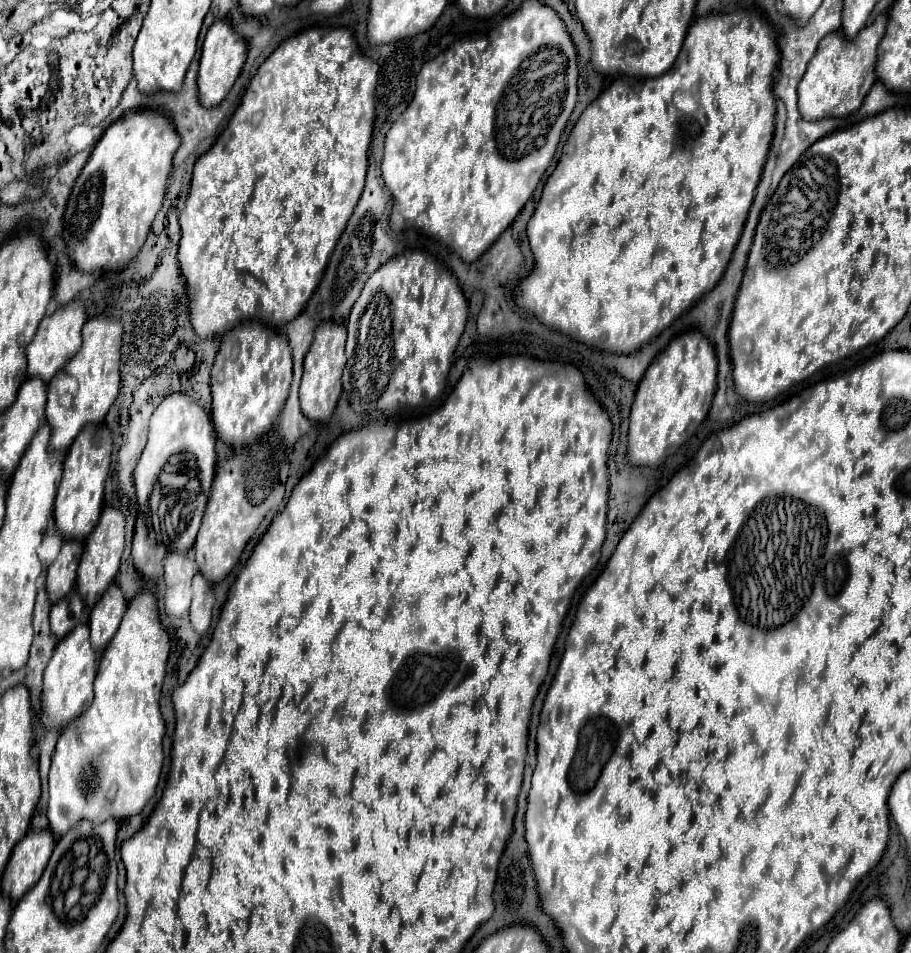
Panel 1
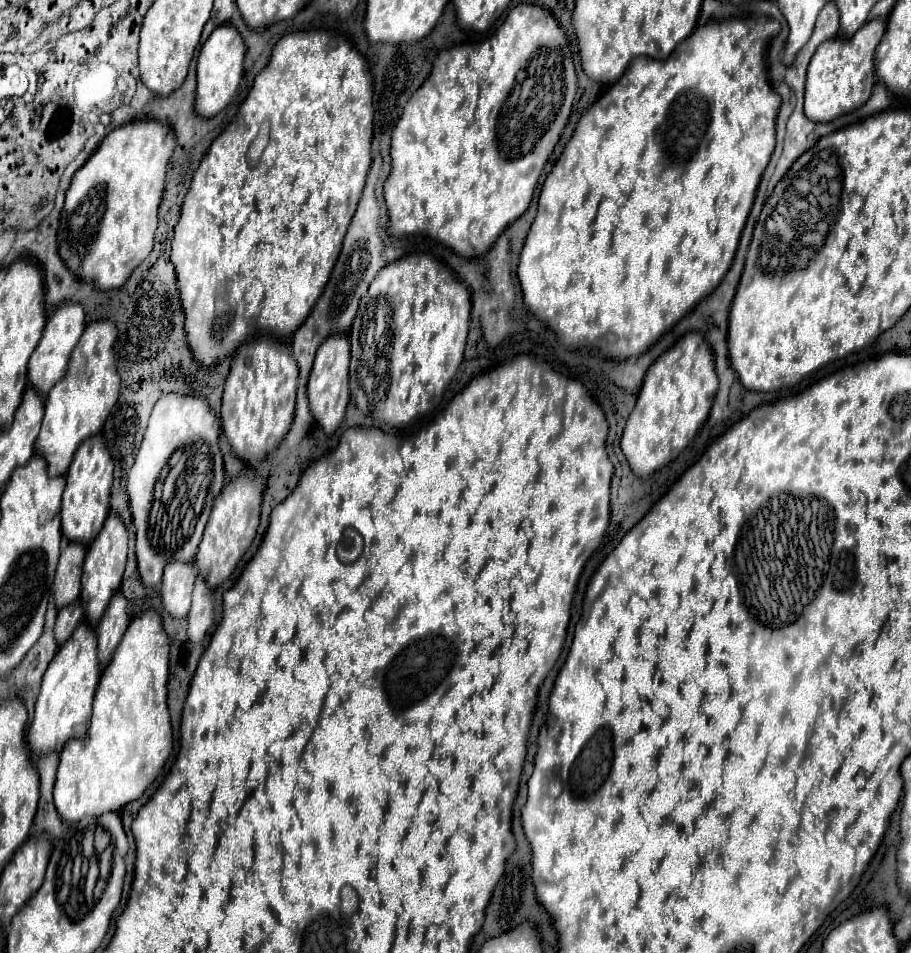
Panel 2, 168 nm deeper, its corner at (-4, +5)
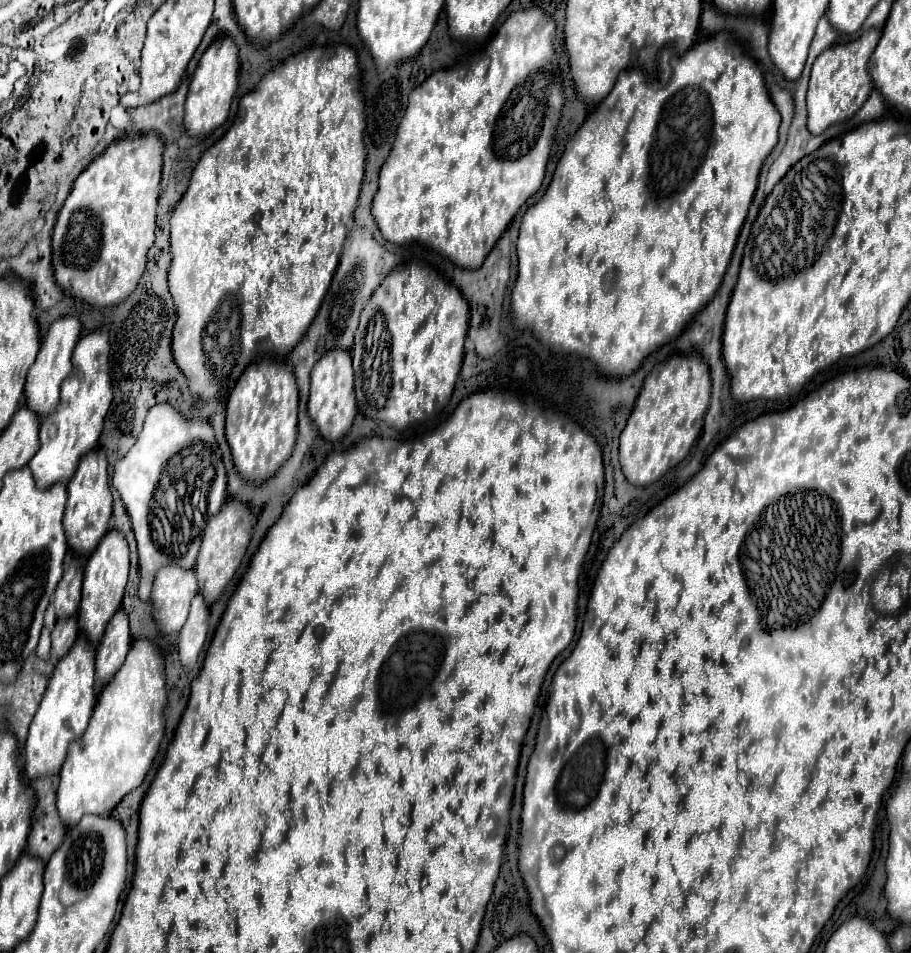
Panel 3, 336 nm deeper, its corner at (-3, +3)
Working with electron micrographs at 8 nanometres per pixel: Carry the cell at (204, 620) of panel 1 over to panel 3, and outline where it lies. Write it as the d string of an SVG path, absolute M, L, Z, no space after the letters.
M196 594L192 600L190 616L180 630L178 648L180 648L180 662L184 668L192 668L198 660L198 654L206 642L208 632L208 604L202 594Z

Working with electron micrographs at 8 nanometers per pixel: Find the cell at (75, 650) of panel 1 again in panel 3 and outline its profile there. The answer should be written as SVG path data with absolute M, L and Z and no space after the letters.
M78 636L70 652L58 660L44 698L38 706L38 712L30 724L28 740L26 740L26 776L38 778L46 774L58 774L62 760L66 758L68 746L82 738L88 728L92 710L96 704L96 688L94 688L94 648L86 640L86 636Z

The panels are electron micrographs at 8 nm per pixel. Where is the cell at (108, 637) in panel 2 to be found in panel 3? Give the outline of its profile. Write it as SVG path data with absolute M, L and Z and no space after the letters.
M118 608L96 648L96 690L104 688L106 682L118 672L130 644L132 636L128 628L128 616L122 608Z

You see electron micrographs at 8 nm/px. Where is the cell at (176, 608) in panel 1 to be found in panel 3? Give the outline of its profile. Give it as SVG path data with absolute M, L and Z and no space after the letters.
M164 566L158 570L152 606L154 618L164 634L178 634L188 618L190 600L196 596L198 584L194 570L184 570L178 566Z

